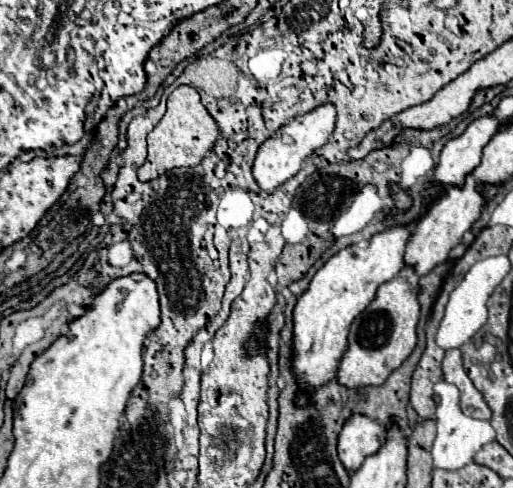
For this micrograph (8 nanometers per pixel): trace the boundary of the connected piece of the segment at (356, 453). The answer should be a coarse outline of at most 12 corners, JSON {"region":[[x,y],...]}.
{"region":[[352,414],[338,436],[338,456],[352,472],[386,442],[374,418]]}

